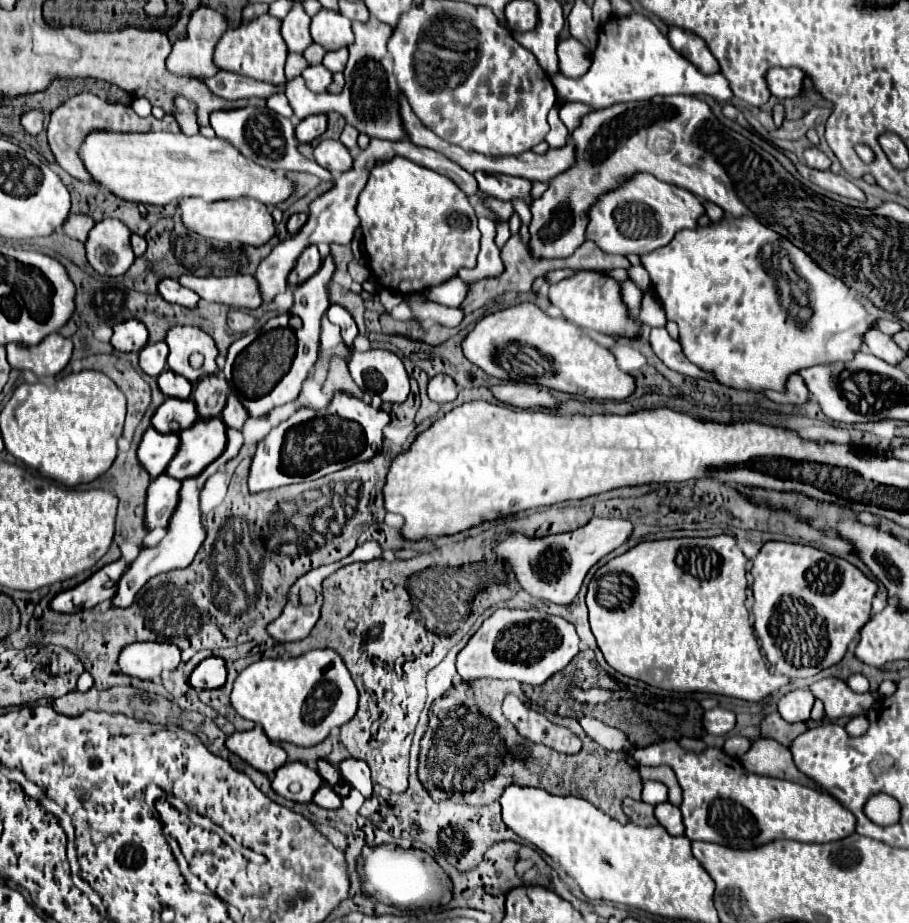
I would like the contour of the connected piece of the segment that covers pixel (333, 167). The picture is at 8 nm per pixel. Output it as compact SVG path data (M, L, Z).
M321 140L315 148L315 160L327 168L333 176L343 174L345 170L351 170L353 158L349 150L339 140Z

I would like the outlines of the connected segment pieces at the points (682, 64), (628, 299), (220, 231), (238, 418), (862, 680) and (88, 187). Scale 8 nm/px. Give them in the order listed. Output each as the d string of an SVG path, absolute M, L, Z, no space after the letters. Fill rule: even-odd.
M637 12L629 16L613 16L601 24L593 64L585 76L573 80L563 74L555 74L551 80L557 96L565 102L583 102L591 108L607 108L615 102L635 102L671 94L707 94L721 102L733 98L723 74L701 74L689 60L671 48L669 40L649 18Z
M627 280L627 282L621 282L621 294L625 298L625 304L629 306L629 312L631 314L637 314L637 310L641 308L641 290L637 288L635 282Z
M183 198L179 202L179 212L183 224L205 238L221 240L221 242L241 242L249 246L263 246L275 234L275 222L267 206L255 200L221 200L221 202L205 202L201 198Z
M231 392L231 394L227 396L227 404L225 404L225 410L221 412L221 420L225 422L225 426L241 430L241 426L243 426L243 422L245 422L247 418L249 418L247 410L241 406L241 402L239 402L237 394L235 394L235 392Z
M853 674L853 676L849 676L847 684L849 684L849 688L851 688L853 692L857 692L857 694L863 694L863 692L869 690L869 682L867 682L867 678L861 676L861 674Z
M53 164L53 168L65 182L67 190L71 192L71 202L73 202L71 212L73 214L75 212L87 214L95 222L99 222L107 216L117 218L117 220L123 220L131 232L141 234L141 236L149 230L147 218L143 218L139 214L139 210L133 202L121 202L121 198L113 198L107 190L101 190L97 184L85 184L81 180L75 180L55 164Z

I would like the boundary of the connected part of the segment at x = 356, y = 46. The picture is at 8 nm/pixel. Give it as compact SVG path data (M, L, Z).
M369 18L367 22L353 22L355 40L349 44L349 62L345 68L345 88L341 94L315 94L305 86L303 76L297 76L287 82L287 100L295 112L295 122L315 116L315 114L329 114L339 112L347 118L351 126L371 138L385 138L385 140L401 140L405 138L399 108L397 108L397 80L393 76L393 68L389 64L387 54L387 40L391 38L393 28L389 24L379 22L377 18Z

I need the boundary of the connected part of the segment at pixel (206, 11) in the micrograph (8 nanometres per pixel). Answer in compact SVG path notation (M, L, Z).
M197 8L189 20L187 38L173 44L173 52L167 58L167 70L173 74L201 74L201 78L211 78L213 74L217 74L219 68L213 64L213 48L225 30L227 22L219 12L211 8Z

